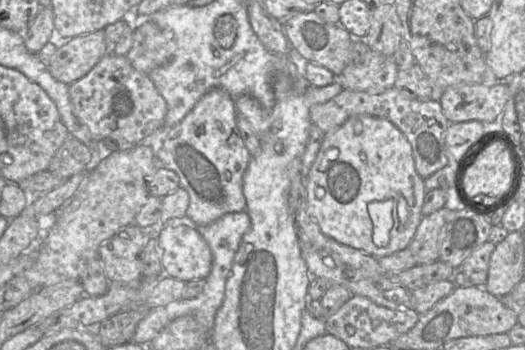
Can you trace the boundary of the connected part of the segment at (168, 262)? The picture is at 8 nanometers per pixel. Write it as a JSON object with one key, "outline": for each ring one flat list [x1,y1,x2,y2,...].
{"outline":[[166,224,160,231,158,244,162,249,162,267,164,275,183,282,206,279,212,268,212,251,197,228,181,224,172,226]]}

